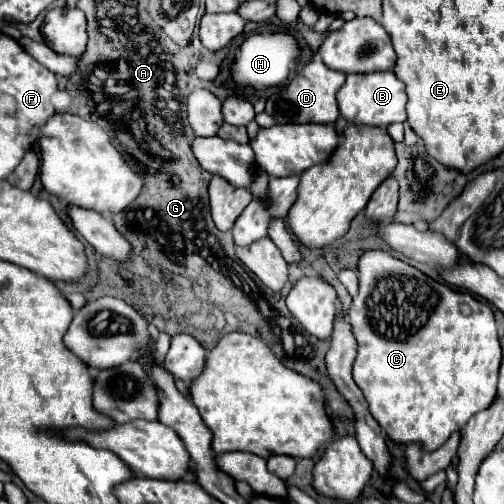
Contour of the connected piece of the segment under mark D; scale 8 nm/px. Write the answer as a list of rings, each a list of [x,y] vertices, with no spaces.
[[[312,60],[294,76],[294,80],[280,92],[272,94],[266,102],[266,112],[272,114],[272,118],[278,124],[290,124],[290,122],[316,122],[316,124],[334,124],[338,118],[338,104],[336,104],[336,92],[344,84],[346,74],[340,74],[336,70],[330,70],[324,66],[322,60]]]

